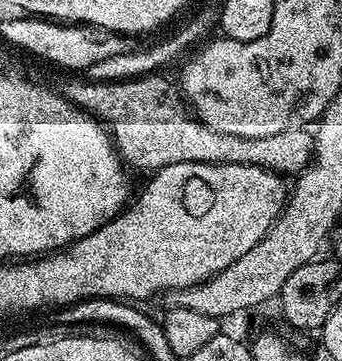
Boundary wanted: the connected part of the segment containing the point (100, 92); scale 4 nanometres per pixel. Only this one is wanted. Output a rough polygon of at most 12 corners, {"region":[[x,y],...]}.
{"region":[[154,72],[85,80],[73,105],[104,123],[126,167],[251,164],[296,176],[308,129],[220,134]]}

